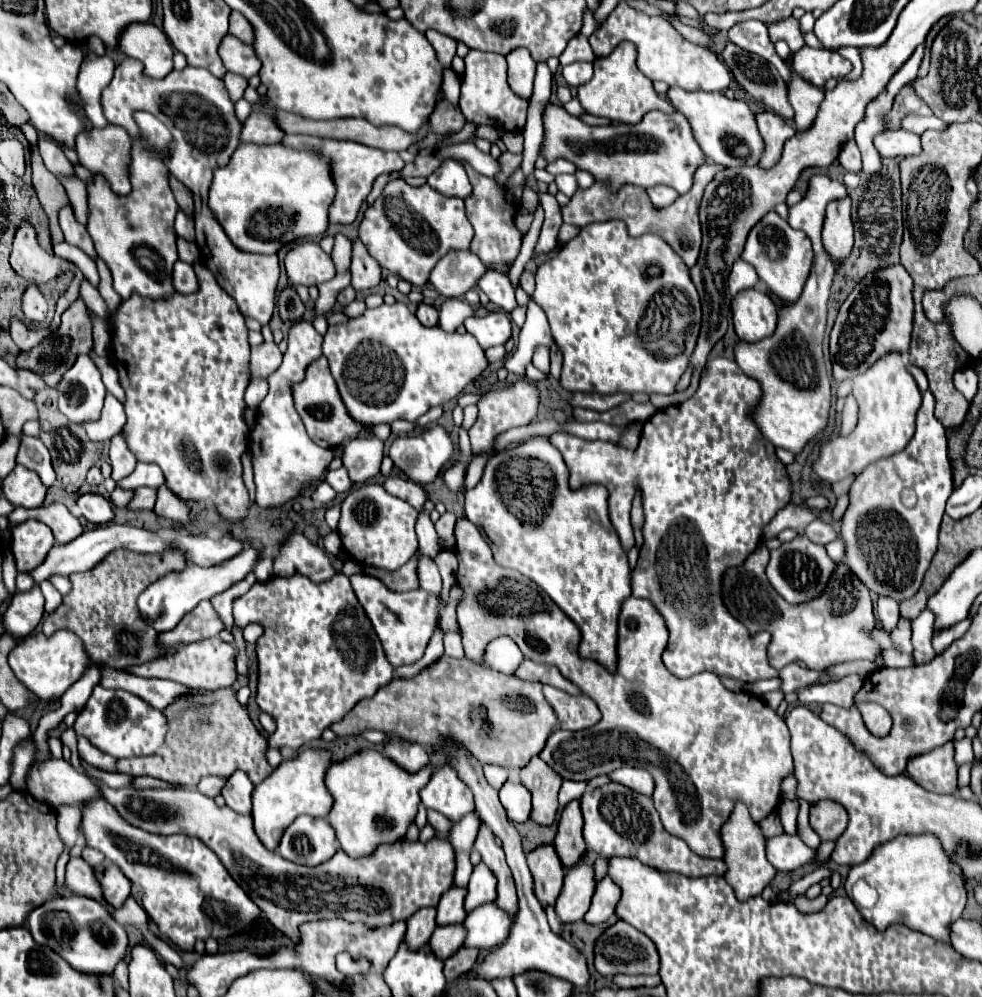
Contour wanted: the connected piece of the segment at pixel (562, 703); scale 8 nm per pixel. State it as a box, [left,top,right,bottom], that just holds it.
[543,685,601,731]

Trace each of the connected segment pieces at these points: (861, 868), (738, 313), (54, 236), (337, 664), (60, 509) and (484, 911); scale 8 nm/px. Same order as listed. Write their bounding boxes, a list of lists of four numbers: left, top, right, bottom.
[[844,835,965,943],[731,289,777,343],[31,153,69,245],[233,575,393,749],[5,503,83,543],[463,903,511,951]]

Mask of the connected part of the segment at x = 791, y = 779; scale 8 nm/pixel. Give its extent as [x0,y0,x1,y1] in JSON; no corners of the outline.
[781,772,797,799]

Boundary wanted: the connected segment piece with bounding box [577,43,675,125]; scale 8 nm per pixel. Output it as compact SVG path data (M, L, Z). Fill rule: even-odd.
M619 43L611 55L593 61L595 75L589 83L579 87L577 99L581 101L583 109L591 115L607 117L617 123L639 123L641 117L653 109L673 113L675 109L663 97L659 97L653 89L653 81L647 79L639 67L635 67L635 45L633 43Z

